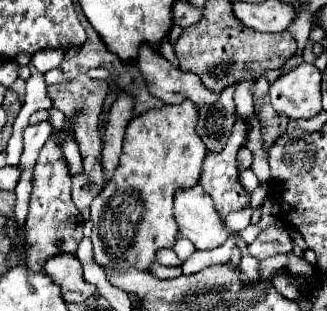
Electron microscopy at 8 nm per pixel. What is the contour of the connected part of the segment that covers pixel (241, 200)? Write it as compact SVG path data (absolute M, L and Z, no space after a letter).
M237 120L235 126L233 126L233 132L227 140L227 146L221 150L221 152L209 152L205 156L205 162L201 166L201 176L199 176L199 184L211 194L213 202L215 202L215 210L219 212L221 218L227 218L231 212L237 212L237 210L243 210L249 206L251 202L251 194L243 188L243 184L239 182L239 168L237 168L237 152L239 148L245 144L247 140L247 134L249 134L249 126L245 120Z

